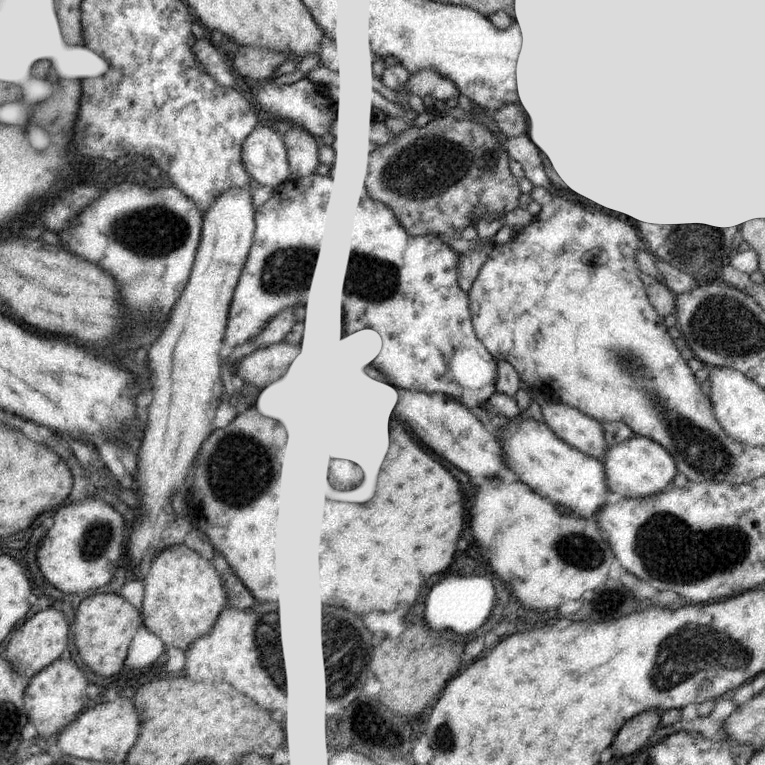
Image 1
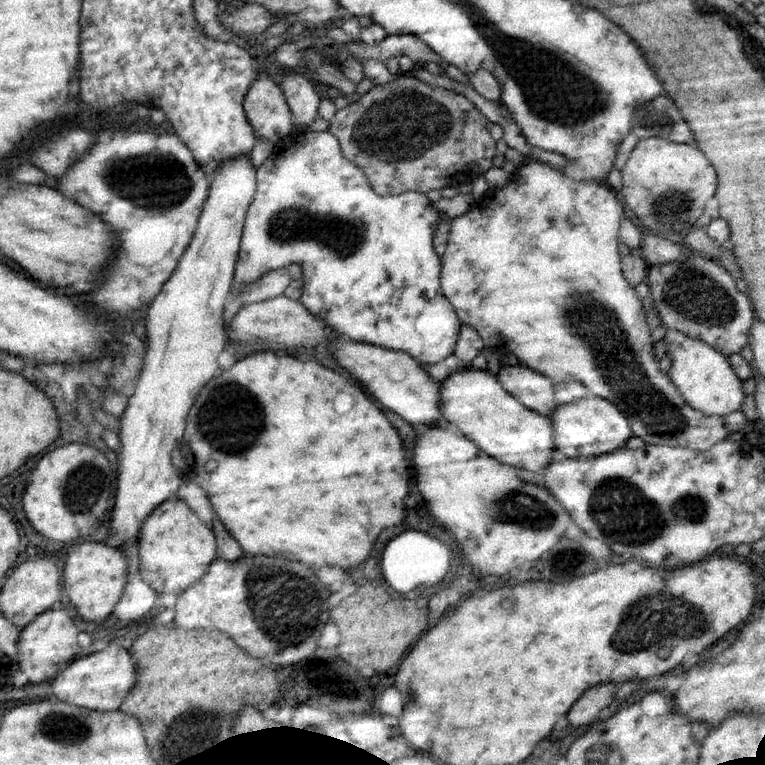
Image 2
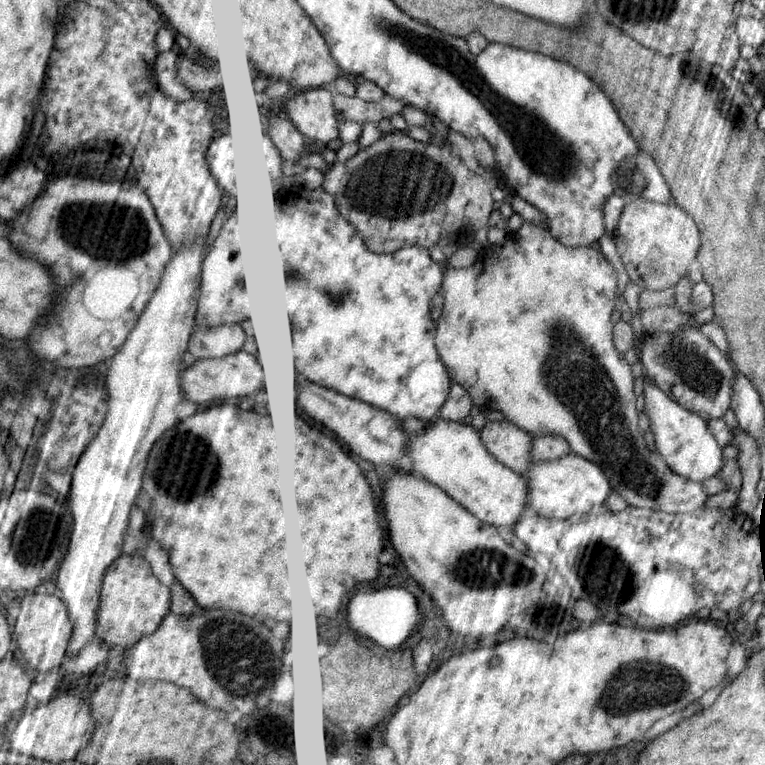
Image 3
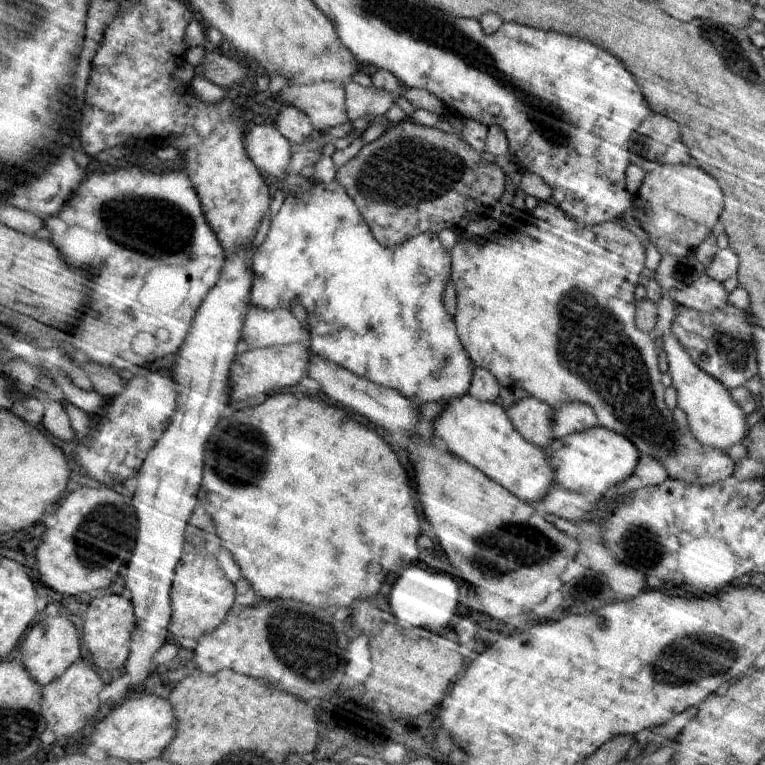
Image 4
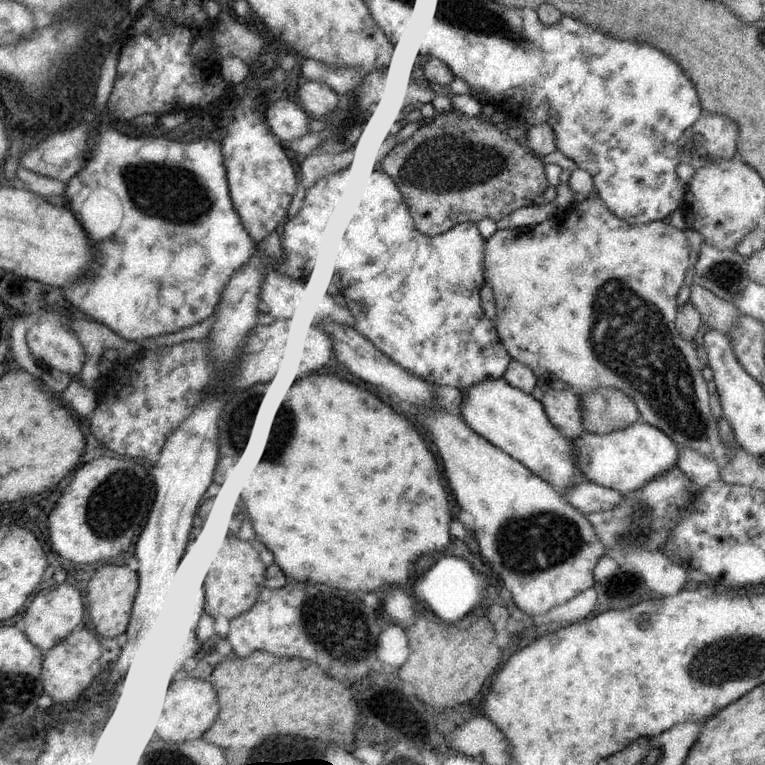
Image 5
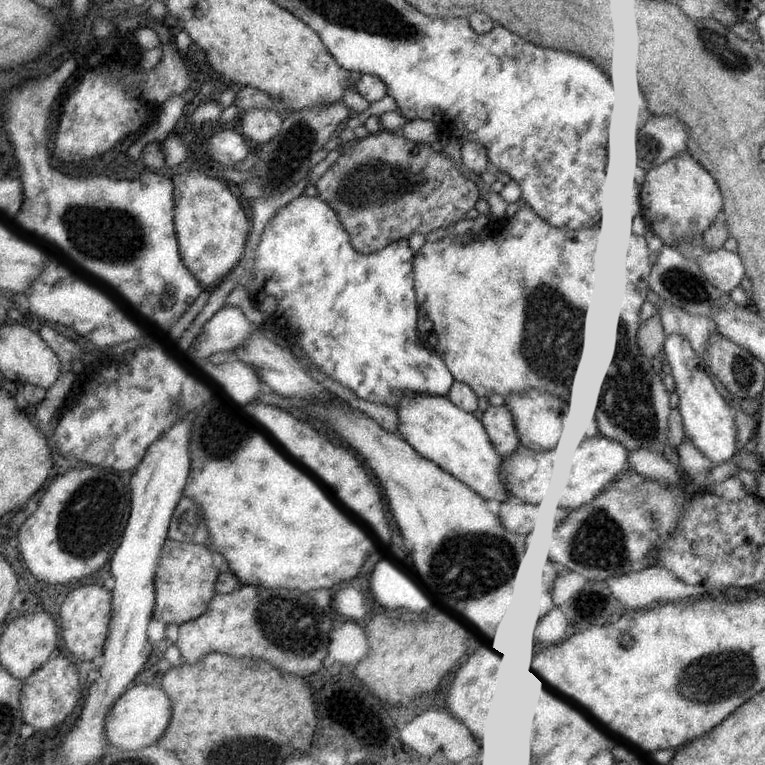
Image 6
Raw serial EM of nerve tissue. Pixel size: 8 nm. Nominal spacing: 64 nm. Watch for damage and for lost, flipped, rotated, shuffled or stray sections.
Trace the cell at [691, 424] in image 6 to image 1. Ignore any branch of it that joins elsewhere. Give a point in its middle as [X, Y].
[746, 413]

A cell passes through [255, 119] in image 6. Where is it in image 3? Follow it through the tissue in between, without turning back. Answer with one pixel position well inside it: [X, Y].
[291, 143]

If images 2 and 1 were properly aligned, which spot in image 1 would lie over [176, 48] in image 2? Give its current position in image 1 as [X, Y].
[171, 96]

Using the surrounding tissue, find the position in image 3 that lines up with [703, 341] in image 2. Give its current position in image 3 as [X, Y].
[691, 405]

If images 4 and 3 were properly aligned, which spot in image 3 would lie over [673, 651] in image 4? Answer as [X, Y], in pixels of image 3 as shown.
[626, 680]

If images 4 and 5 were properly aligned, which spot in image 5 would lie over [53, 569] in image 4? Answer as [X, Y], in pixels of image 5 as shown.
[67, 537]

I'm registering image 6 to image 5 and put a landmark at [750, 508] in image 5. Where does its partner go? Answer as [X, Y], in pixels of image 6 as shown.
[717, 517]

